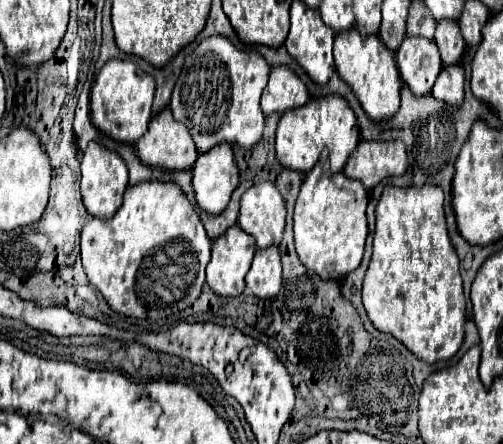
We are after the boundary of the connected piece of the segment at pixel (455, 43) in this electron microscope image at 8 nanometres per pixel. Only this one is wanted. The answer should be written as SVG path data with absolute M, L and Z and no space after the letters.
M440 20L438 22L434 42L438 44L442 62L446 66L460 62L460 56L462 56L466 44L464 44L462 34L460 34L460 28L458 28L458 24L454 20Z

